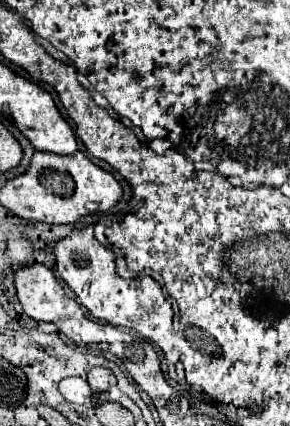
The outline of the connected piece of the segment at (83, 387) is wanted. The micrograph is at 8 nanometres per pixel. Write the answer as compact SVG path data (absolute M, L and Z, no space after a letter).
M67 377L59 383L59 391L61 395L73 403L73 405L83 405L87 403L87 399L91 397L91 387L83 377Z

